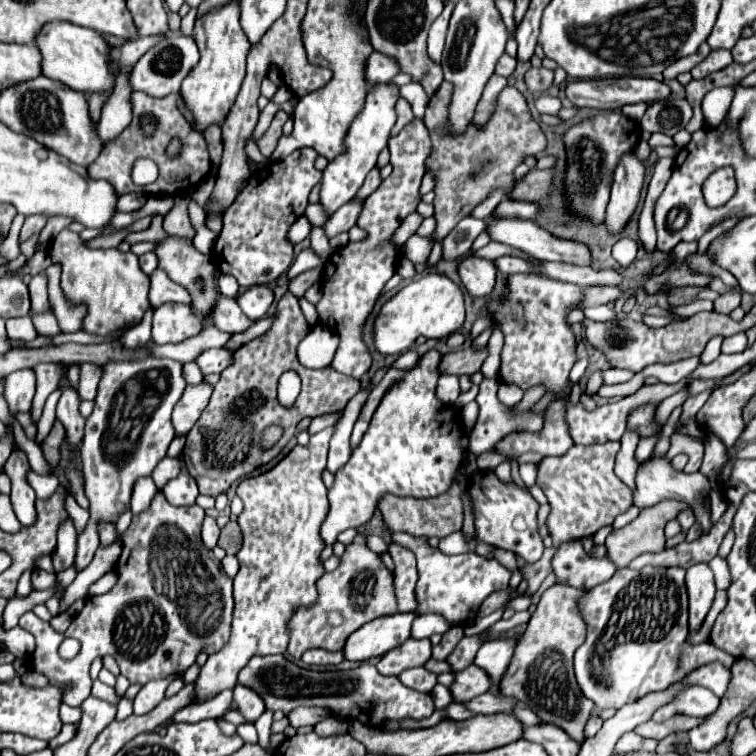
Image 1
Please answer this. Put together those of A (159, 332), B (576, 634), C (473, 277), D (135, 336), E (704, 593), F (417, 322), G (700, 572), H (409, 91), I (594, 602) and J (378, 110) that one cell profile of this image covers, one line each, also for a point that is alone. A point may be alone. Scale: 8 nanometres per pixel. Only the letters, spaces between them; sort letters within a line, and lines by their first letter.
A
B
C
D
E G
F
H
I
J

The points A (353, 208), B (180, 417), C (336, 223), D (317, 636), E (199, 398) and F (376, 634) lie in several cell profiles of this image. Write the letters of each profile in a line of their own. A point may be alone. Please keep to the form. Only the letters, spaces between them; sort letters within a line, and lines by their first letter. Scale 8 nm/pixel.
A C
B E
D
F

